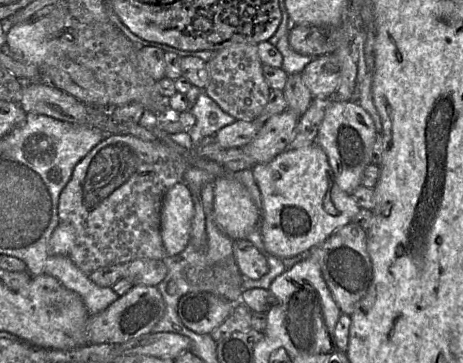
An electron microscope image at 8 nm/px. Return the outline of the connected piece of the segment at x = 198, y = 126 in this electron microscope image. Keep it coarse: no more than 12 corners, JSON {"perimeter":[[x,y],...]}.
{"perimeter":[[204,90],[188,109],[196,119],[189,131],[192,147],[236,119]]}

